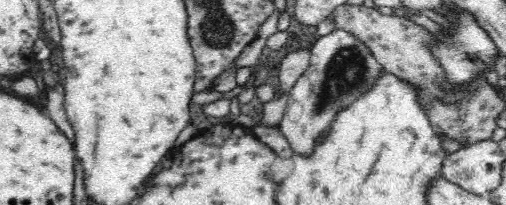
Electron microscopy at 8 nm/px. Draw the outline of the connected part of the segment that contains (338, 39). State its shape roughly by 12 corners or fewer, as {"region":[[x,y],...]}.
{"region":[[341,29],[316,38],[280,132],[311,154],[383,67]]}

